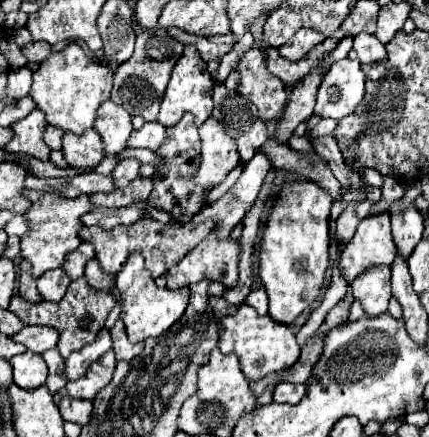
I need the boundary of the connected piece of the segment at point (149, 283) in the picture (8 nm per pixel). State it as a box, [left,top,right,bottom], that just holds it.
[116,253,188,343]

